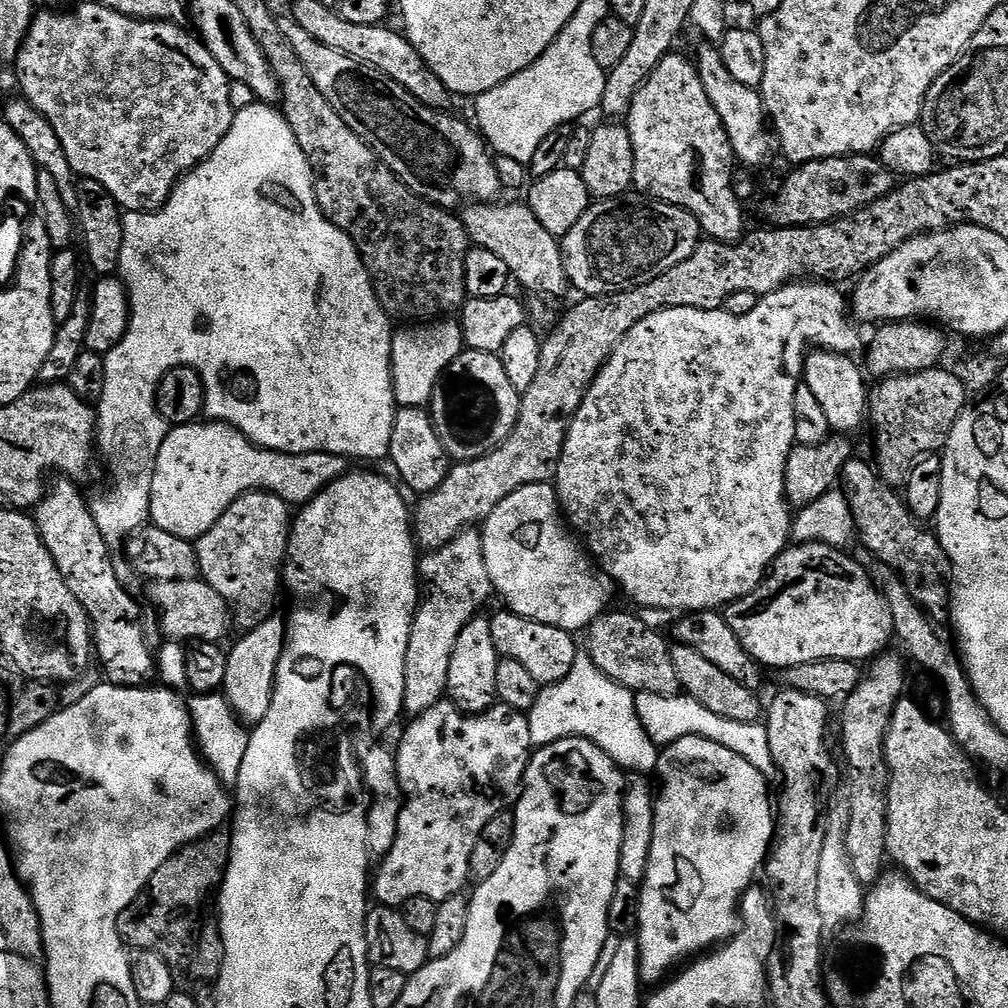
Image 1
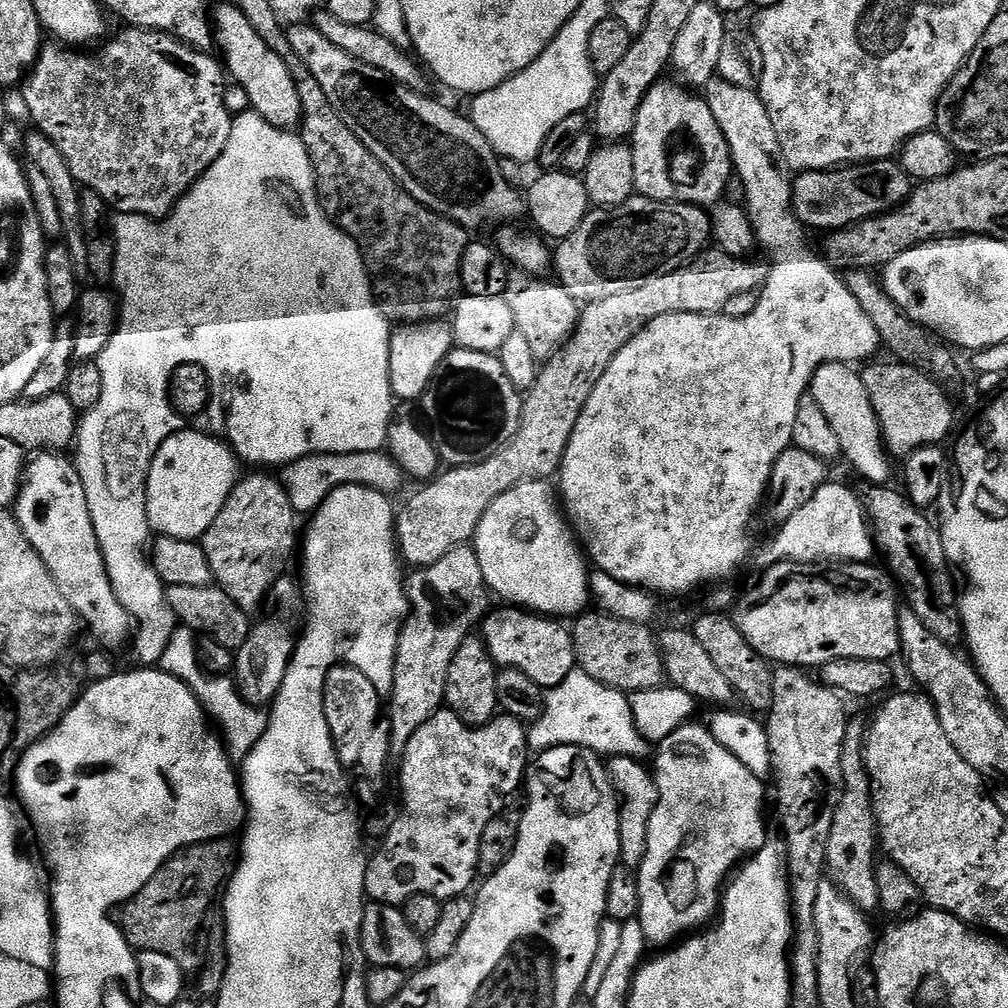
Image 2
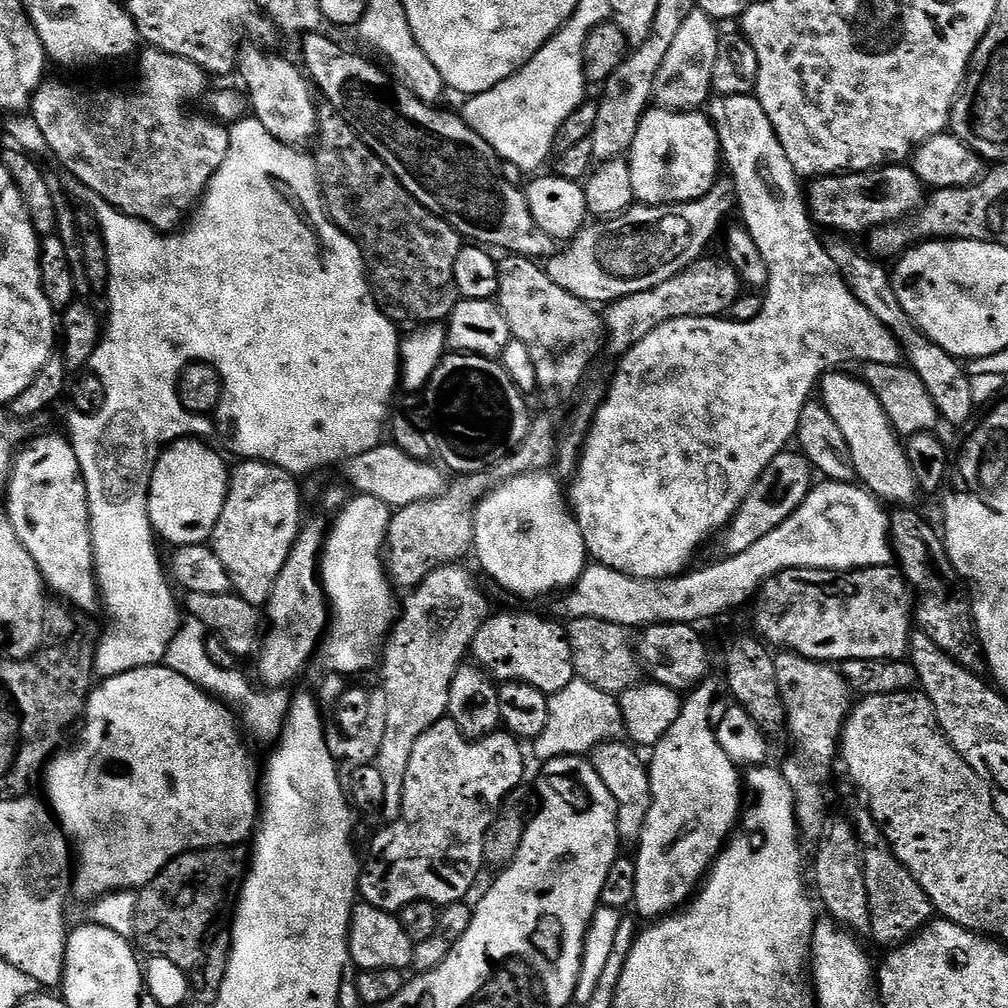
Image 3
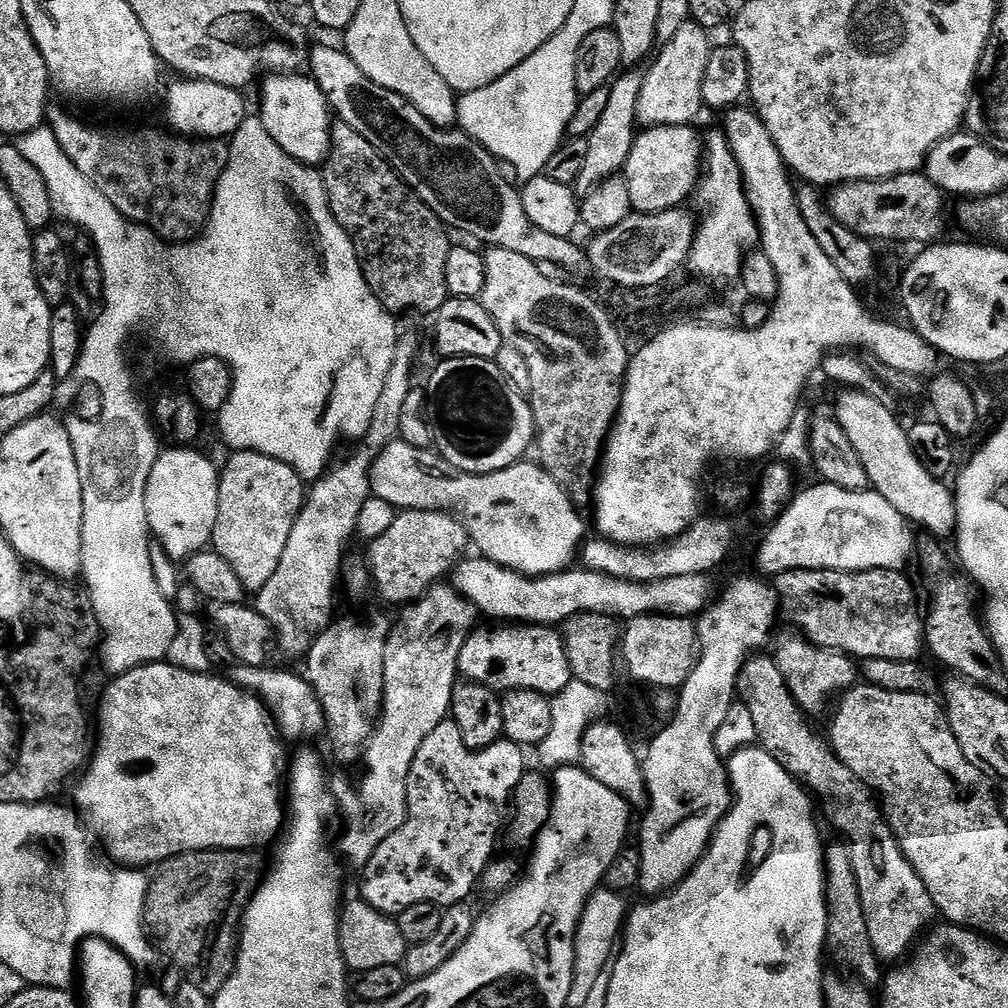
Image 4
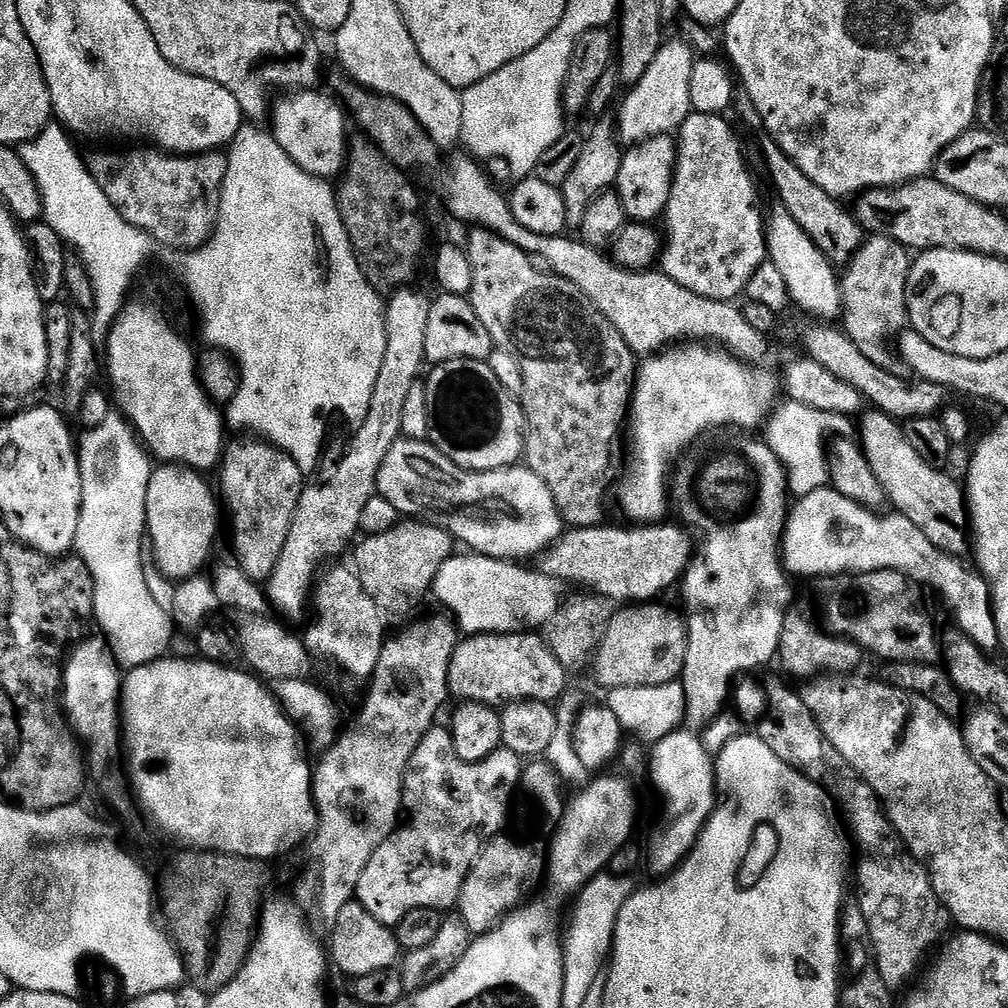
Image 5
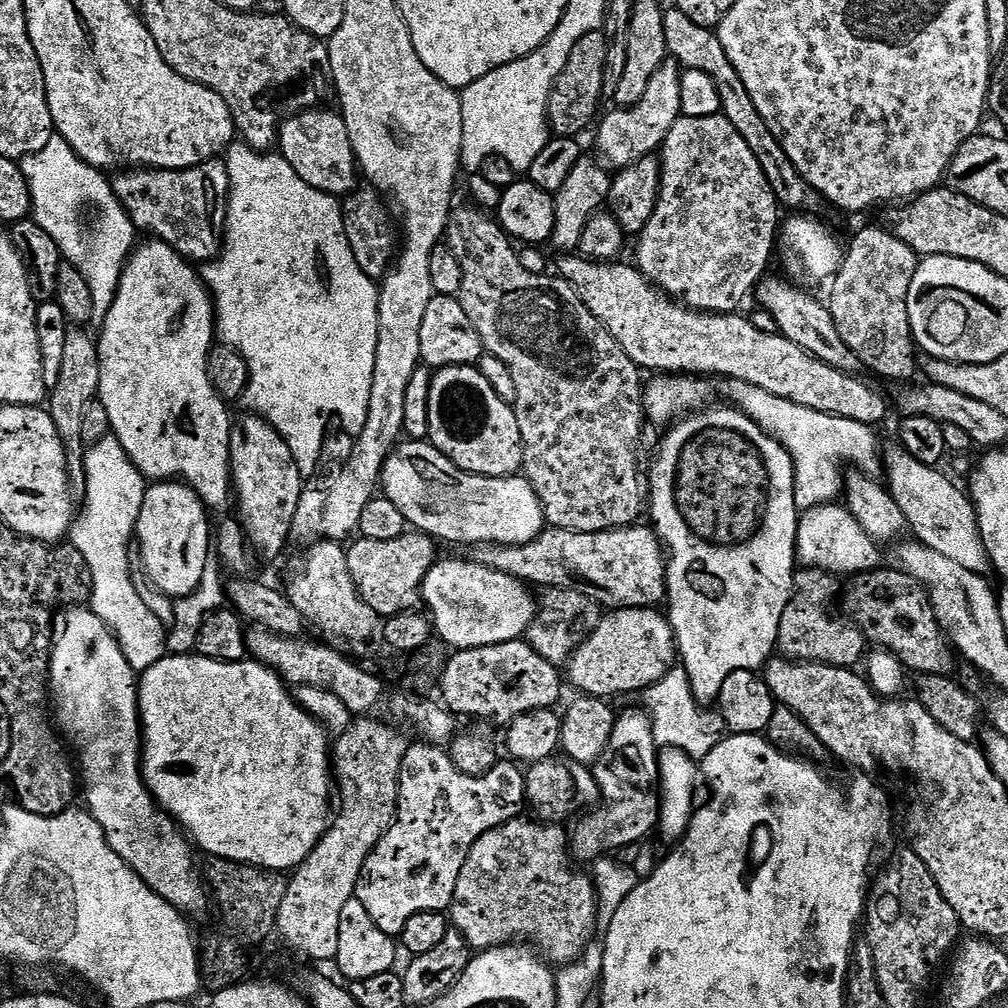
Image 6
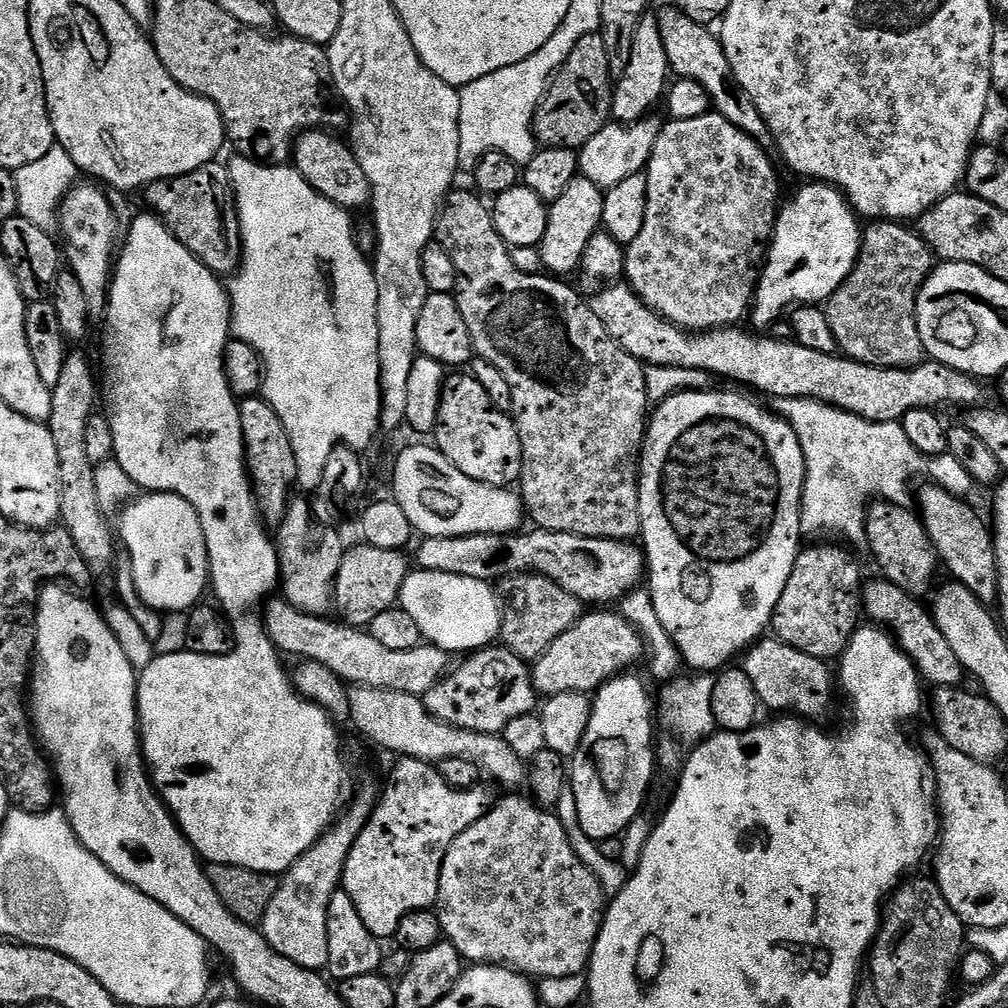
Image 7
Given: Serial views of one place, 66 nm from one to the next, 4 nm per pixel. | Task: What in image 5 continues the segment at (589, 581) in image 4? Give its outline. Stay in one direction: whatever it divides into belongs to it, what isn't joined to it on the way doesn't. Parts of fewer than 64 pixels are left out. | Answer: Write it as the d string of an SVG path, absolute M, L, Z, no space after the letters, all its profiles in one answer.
M453 554L438 570L434 597L461 633L478 636L482 632L522 632L536 630L559 610L566 585L545 572L524 568L523 563L496 560L479 554Z

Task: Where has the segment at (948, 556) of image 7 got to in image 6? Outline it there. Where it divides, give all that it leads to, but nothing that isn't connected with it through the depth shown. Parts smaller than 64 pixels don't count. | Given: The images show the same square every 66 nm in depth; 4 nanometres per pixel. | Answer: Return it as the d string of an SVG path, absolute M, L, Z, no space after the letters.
M896 442L883 449L882 468L888 471L886 487L894 502L902 506L902 514L906 514L908 519L908 528L919 543L925 544L930 550L938 550L938 554L950 558L950 562L958 562L958 566L965 570L979 574L989 571L990 561L980 537L976 505L965 489L963 492L950 477L943 476L939 467L931 468L918 462L918 458L911 456Z

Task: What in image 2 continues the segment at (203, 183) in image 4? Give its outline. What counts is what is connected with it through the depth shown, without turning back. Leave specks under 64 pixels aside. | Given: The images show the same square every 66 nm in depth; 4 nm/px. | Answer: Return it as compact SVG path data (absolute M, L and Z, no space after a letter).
M125 27L116 37L105 39L97 56L87 56L87 51L73 50L68 46L61 46L56 42L45 43L41 47L36 63L32 65L26 79L22 84L24 101L28 107L28 116L33 120L35 127L54 142L54 146L61 151L70 174L75 178L78 185L83 186L87 191L96 192L108 203L109 209L117 213L125 212L135 216L149 216L151 220L162 220L176 203L202 178L202 174L210 165L216 161L218 154L226 150L226 142L230 142L230 130L234 119L233 113L229 112L224 105L224 94L226 91L226 72L221 61L215 55L207 54L197 48L191 48L188 44L181 44L179 40L169 36L166 32L148 32L144 28Z

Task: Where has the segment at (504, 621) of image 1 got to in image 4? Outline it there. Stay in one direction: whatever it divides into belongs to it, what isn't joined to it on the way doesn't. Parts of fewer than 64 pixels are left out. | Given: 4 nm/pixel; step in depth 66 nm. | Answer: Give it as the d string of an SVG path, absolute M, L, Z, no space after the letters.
M500 622L492 627L496 628L477 627L466 638L462 654L458 658L458 672L465 681L486 686L497 694L514 690L534 690L551 698L573 680L570 662L564 650L564 639L555 627L519 622Z

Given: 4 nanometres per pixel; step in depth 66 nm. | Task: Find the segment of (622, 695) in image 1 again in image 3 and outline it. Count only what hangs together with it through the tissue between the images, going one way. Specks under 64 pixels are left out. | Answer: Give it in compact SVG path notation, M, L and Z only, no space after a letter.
M579 678L570 681L561 692L548 696L548 710L546 730L542 730L542 734L530 744L530 752L532 748L540 762L559 756L584 756L598 744L620 740L625 735L619 699L613 693L598 690Z

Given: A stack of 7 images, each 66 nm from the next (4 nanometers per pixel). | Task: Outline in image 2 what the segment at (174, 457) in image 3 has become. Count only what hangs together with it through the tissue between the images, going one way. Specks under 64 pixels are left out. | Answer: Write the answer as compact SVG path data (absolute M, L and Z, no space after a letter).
M173 431L172 435L166 438L166 442L162 442L158 454L154 454L146 490L146 514L149 529L153 533L199 541L206 534L206 530L210 530L214 518L218 518L222 506L226 506L226 498L230 498L234 486L242 479L242 464L236 453L221 437L205 432Z

